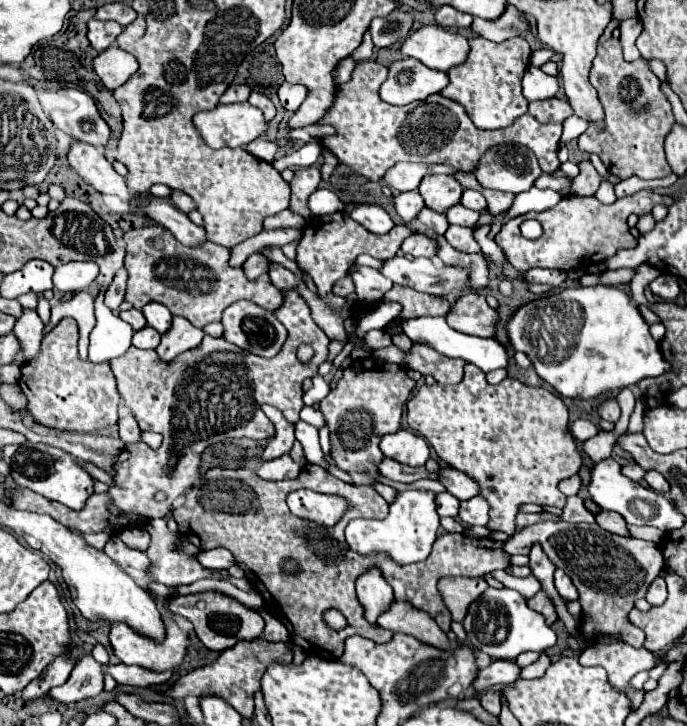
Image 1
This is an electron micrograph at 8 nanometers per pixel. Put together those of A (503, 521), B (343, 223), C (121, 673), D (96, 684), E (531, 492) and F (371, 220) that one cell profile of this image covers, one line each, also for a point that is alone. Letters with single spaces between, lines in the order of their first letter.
A E
B
C
D
F

